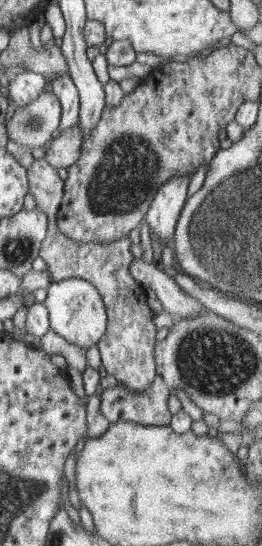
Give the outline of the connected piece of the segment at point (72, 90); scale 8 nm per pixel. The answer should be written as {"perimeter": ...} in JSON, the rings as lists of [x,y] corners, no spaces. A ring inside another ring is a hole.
{"perimeter":[[[60,73],[52,80],[52,92],[61,104],[62,114],[59,131],[74,128],[80,121],[80,91],[68,73]]]}

